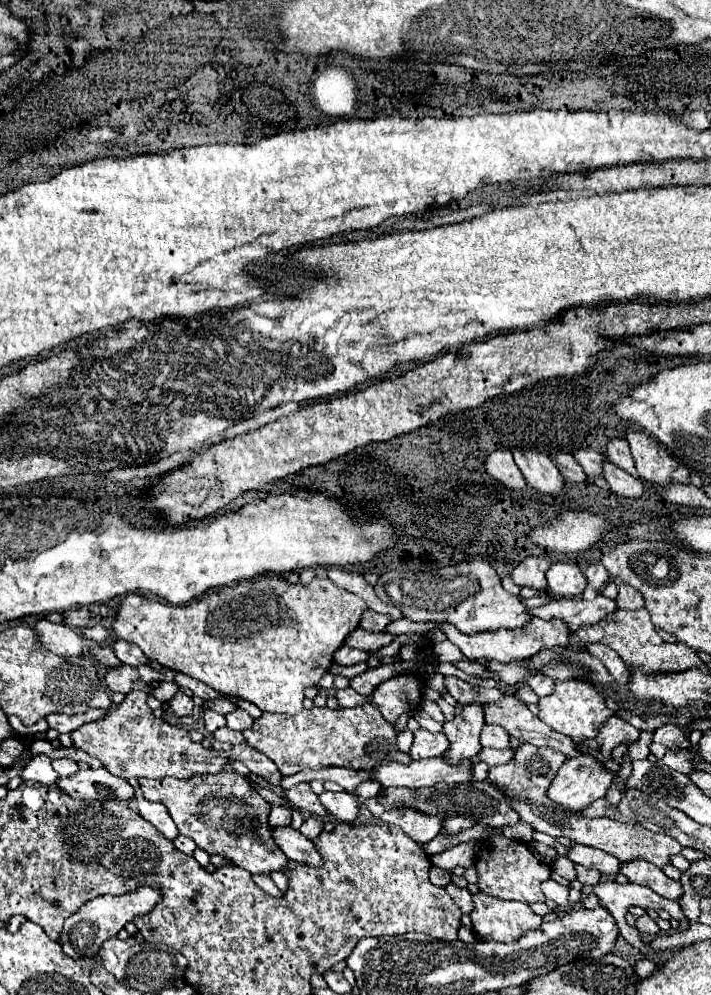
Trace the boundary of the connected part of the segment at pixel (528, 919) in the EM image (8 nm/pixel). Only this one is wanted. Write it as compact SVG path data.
M483 891L473 895L473 931L481 941L515 941L531 929L539 929L543 919L531 911L527 903L503 901Z

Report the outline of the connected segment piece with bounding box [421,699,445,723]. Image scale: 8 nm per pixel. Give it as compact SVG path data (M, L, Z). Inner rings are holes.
M425 699L421 707L423 707L423 711L425 711L427 715L431 715L435 721L439 721L439 723L445 723L445 717L443 717L443 713L441 713L441 709L439 709L439 705L437 705L437 703L433 703L433 701Z

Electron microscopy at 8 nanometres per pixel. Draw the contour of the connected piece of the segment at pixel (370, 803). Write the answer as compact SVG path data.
M367 799L365 807L375 817L379 817L383 823L389 823L389 825L403 829L403 833L413 837L413 841L417 841L419 845L429 843L441 831L441 819L439 817L423 815L411 807L399 807L393 811L383 811L383 807L379 805L377 799Z

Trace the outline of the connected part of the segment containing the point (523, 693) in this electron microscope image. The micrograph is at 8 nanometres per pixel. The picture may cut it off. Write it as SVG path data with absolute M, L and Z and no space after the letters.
M521 683L521 685L517 687L515 695L517 695L517 699L521 699L521 701L527 703L527 705L529 705L529 703L537 703L537 699L539 699L539 697L527 687L527 683Z

